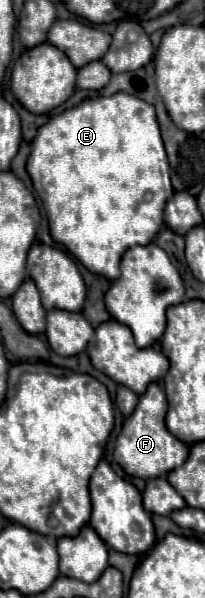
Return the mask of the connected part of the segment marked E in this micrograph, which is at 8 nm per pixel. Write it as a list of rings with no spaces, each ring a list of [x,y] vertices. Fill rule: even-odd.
[[[119,91],[119,93],[109,95],[109,97],[85,99],[83,103],[79,103],[79,105],[63,111],[61,115],[55,115],[53,119],[49,119],[37,131],[37,137],[31,143],[31,155],[27,159],[27,173],[29,173],[31,181],[33,181],[33,187],[35,187],[37,195],[43,201],[45,211],[47,211],[49,231],[51,231],[53,241],[61,243],[66,251],[69,251],[75,259],[81,261],[91,273],[97,273],[97,275],[103,275],[103,277],[109,277],[109,279],[117,279],[121,255],[129,247],[133,247],[133,245],[149,245],[155,239],[155,235],[163,227],[163,209],[165,209],[165,203],[173,197],[171,168],[167,155],[165,155],[165,147],[163,147],[163,139],[161,139],[161,133],[159,133],[159,125],[157,125],[157,119],[155,119],[155,107],[149,105],[149,103],[145,103],[145,101],[141,101],[135,95],[125,93],[125,91]]]

